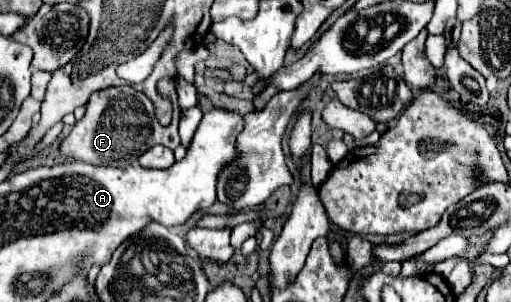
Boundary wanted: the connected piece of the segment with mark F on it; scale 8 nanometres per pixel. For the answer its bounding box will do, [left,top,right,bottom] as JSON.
[60,79,180,167]

